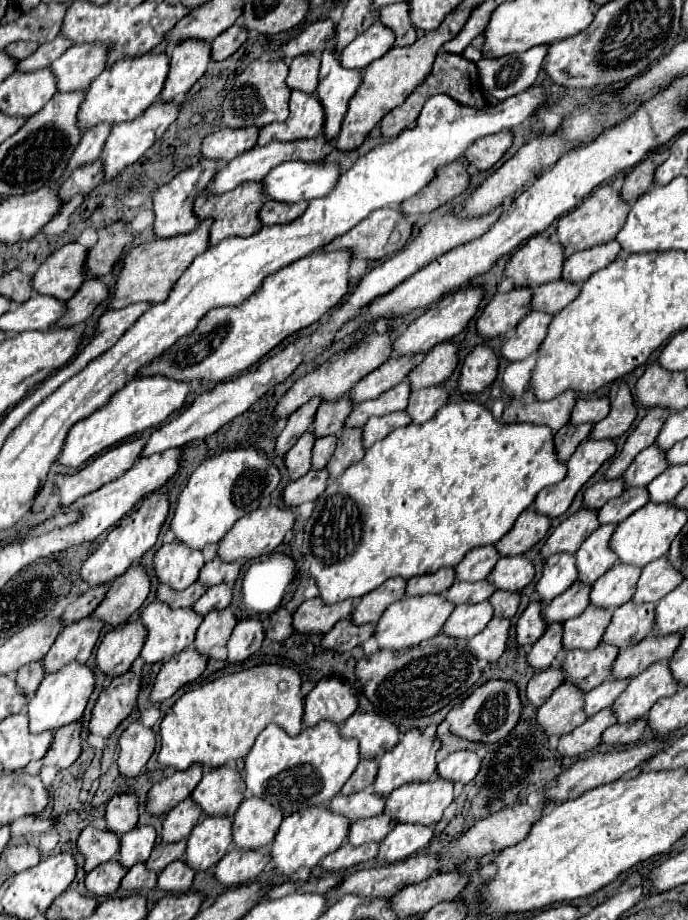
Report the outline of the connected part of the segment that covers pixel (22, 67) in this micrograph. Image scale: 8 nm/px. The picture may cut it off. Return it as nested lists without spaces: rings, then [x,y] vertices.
[[[58,35],[56,39],[52,39],[50,43],[44,43],[36,49],[36,53],[32,53],[30,57],[18,61],[18,71],[36,71],[42,67],[48,67],[50,63],[54,63],[54,59],[58,59],[68,47],[70,47],[70,39],[66,39],[64,35]]]

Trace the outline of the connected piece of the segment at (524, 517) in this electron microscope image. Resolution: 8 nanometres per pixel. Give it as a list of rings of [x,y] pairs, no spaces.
[[[526,509],[514,523],[514,527],[496,543],[496,549],[502,557],[506,555],[522,555],[532,549],[540,539],[546,537],[552,519],[546,515],[538,515],[534,509]]]

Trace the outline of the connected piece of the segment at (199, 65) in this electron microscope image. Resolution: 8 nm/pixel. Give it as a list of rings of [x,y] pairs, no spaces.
[[[178,43],[172,51],[170,73],[160,93],[160,101],[174,101],[204,75],[210,63],[210,43]]]

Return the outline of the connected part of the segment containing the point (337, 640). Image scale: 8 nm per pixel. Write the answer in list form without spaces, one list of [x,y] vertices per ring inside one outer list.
[[[352,619],[338,621],[322,639],[324,649],[350,651],[374,635],[374,625],[354,625]]]

